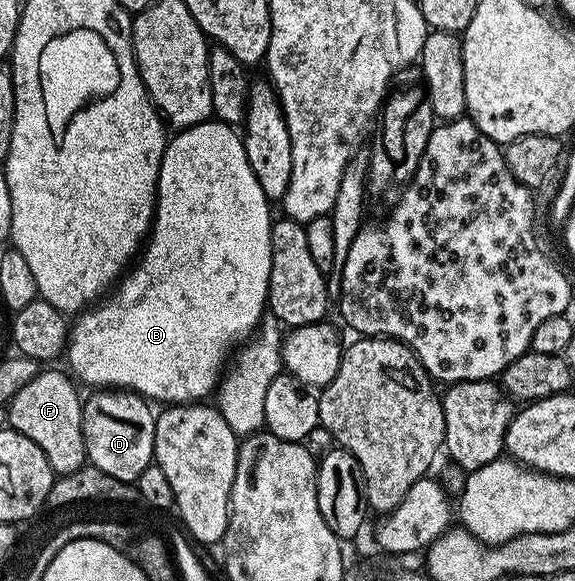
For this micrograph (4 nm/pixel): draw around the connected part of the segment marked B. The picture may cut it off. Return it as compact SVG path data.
M210 119L190 129L174 132L168 138L165 154L159 167L157 207L153 210L153 224L135 264L118 280L115 288L104 300L94 304L88 311L82 312L72 322L67 346L67 358L69 357L69 365L73 368L71 370L72 376L82 386L85 384L93 385L89 387L128 389L140 393L142 397L153 403L165 401L161 403L183 405L204 402L208 398L205 396L208 393L210 396L216 390L223 376L223 366L230 360L231 354L234 352L233 345L238 344L237 346L240 346L242 343L248 342L254 336L262 317L266 316L267 313L269 276L271 275L271 235L269 234L271 216L269 217L269 205L271 205L270 198L265 196L263 187L259 187L259 179L255 179L255 171L251 171L251 163L247 159L242 134L234 126L224 125L222 121Z

